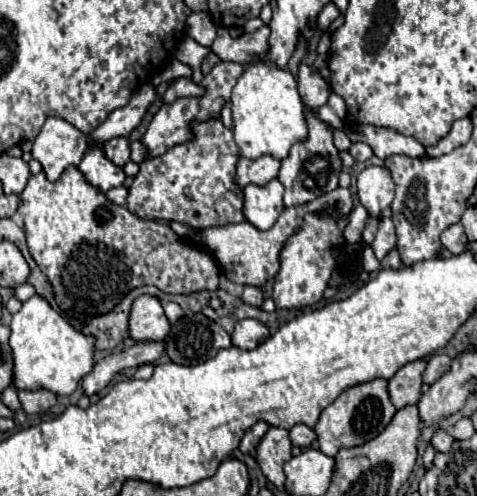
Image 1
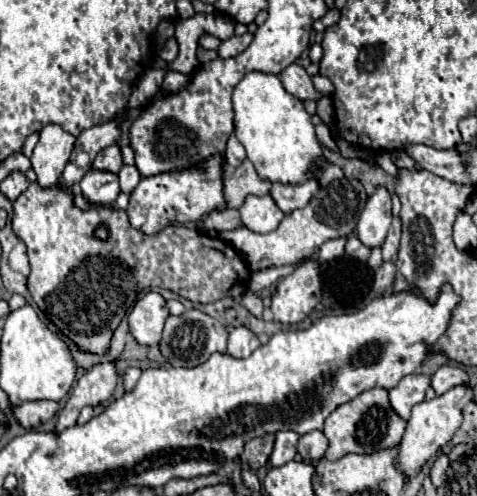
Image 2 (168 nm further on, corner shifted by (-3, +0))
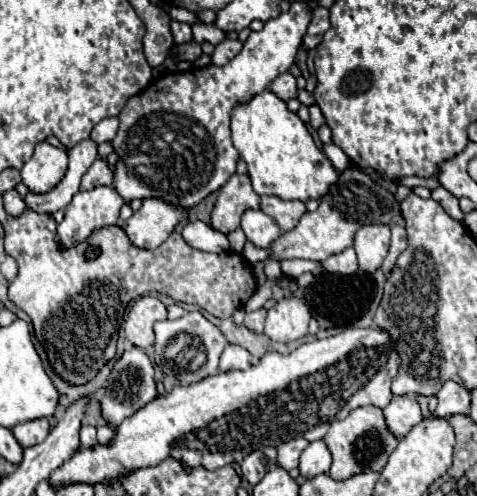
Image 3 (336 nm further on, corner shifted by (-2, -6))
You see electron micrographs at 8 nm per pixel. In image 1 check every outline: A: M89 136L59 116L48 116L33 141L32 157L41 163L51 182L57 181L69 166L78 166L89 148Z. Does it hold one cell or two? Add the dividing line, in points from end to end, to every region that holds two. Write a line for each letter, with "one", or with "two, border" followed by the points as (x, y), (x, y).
A: one

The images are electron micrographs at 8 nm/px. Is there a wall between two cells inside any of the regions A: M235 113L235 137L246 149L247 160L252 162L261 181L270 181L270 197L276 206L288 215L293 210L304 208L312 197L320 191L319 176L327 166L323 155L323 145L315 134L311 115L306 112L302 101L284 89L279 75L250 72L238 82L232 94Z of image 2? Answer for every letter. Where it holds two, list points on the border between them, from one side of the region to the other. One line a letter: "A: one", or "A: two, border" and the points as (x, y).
A: two, border (323, 160), (318, 164), (318, 171), (314, 176), (301, 184), (272, 183)

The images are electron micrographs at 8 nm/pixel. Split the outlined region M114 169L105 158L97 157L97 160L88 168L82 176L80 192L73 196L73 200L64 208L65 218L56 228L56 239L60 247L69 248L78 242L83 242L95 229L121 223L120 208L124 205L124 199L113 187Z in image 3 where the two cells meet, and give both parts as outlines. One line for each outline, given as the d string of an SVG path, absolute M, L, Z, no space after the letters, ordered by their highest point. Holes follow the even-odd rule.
M97 157L97 160L88 168L82 176L80 191L92 190L98 186L111 186L114 181L114 169L105 158Z
M113 185L77 192L56 228L60 247L69 248L86 240L95 229L121 223L119 210L123 205L124 199Z

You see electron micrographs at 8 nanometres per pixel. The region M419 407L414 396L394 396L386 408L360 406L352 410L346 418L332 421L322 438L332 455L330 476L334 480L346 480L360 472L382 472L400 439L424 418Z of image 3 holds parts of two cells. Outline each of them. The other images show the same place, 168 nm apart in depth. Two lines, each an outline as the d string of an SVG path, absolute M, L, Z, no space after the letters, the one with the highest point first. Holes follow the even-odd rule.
M394 396L386 408L382 408L384 419L392 435L403 439L411 428L418 424L423 415L416 397Z
M360 406L346 418L332 421L322 438L332 455L330 476L334 480L346 480L360 472L382 472L387 465L389 455L399 445L400 439L392 435L387 426L382 408Z

